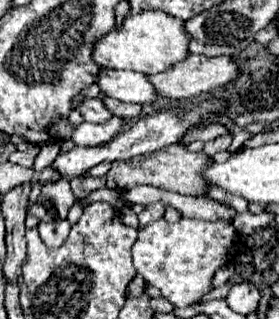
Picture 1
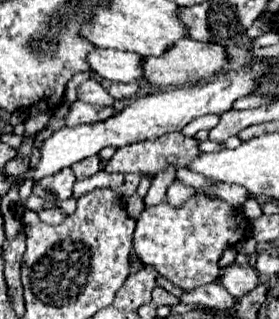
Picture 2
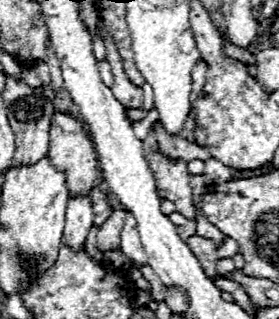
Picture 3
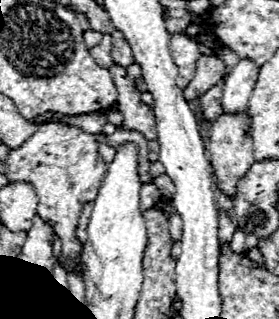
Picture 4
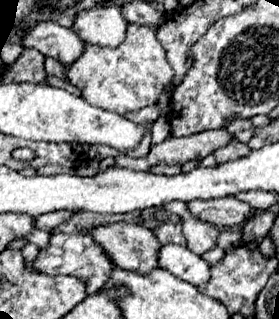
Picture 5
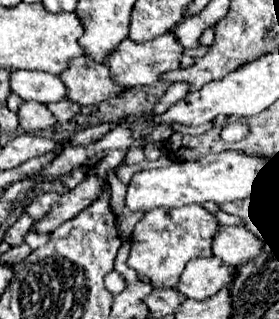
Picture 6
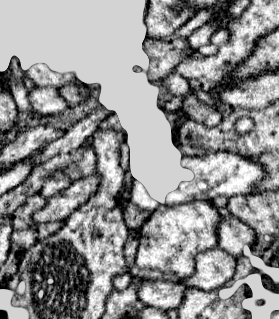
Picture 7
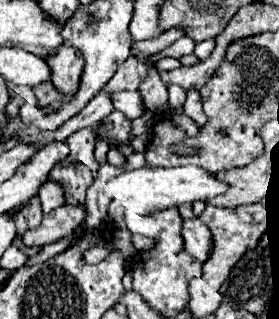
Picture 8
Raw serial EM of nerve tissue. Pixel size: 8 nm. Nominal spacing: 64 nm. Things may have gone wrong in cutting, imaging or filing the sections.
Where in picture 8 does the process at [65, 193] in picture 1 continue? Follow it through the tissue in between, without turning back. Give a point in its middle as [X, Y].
[51, 196]

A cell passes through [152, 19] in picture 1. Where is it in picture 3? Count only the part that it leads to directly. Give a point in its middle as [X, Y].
[34, 199]

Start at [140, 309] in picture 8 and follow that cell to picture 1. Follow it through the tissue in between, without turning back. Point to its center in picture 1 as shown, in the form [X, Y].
[222, 316]

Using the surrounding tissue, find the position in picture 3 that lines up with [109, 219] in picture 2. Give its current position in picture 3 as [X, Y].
[234, 198]

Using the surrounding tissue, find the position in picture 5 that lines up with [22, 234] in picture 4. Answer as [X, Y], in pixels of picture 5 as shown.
[63, 20]

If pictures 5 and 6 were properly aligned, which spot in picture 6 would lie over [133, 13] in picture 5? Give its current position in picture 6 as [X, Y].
[185, 303]

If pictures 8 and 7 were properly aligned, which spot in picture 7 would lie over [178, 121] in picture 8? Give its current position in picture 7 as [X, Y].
[199, 109]

